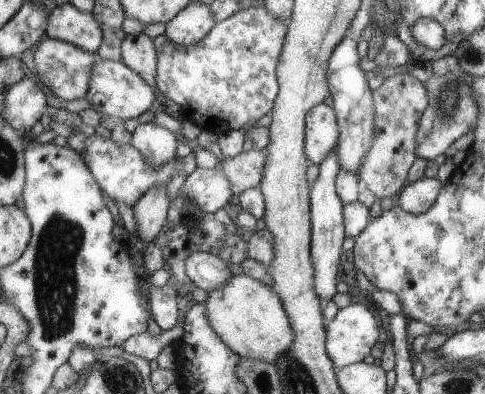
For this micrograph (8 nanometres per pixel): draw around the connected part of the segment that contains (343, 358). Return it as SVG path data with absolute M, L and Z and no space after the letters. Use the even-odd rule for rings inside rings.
M352 303L339 310L327 329L327 354L334 362L334 370L339 372L362 362L370 354L378 336L378 320L370 308Z

